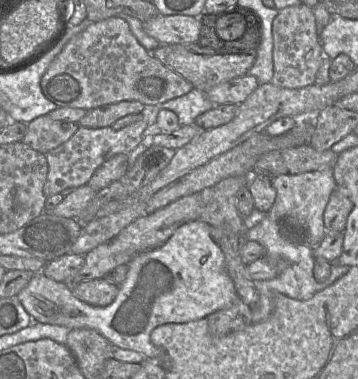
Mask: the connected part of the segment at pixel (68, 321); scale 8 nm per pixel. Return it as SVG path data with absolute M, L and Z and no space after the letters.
M200 220L182 224L161 246L136 254L128 267L116 298L105 307L79 300L69 283L54 281L42 272L34 273L17 298L35 322L68 329L93 329L112 345L139 352L146 360L156 361L158 349L150 339L156 327L206 318L240 299L226 270L222 250L211 237L208 226Z

